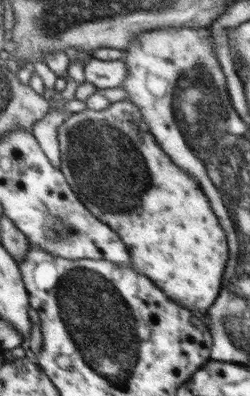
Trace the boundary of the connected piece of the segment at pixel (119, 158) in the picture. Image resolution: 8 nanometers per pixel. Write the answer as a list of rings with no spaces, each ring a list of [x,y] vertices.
[[[125,99],[111,103],[105,110],[87,108],[79,113],[69,113],[58,128],[58,139],[61,152],[59,169],[65,180],[91,214],[109,224],[109,228],[121,236],[135,268],[151,278],[177,304],[192,311],[208,312],[219,296],[223,268],[230,256],[227,238],[197,182],[179,170],[163,153],[141,111]]]

